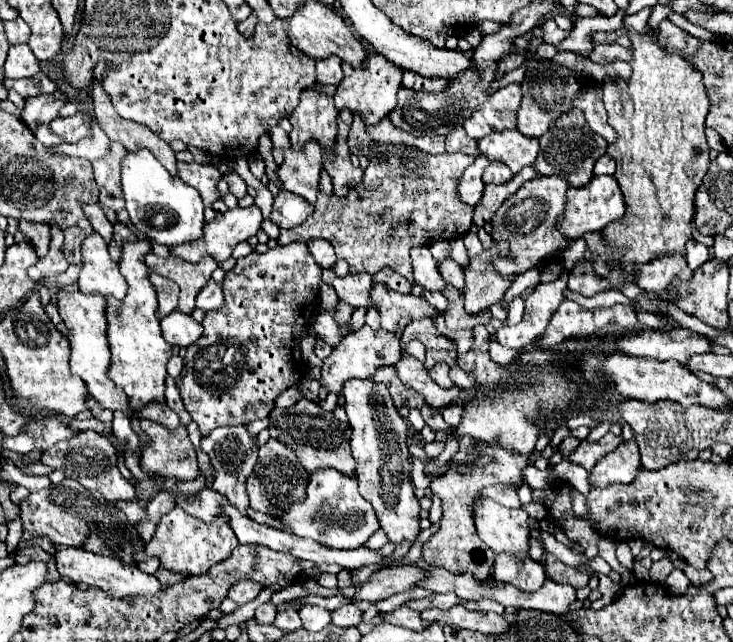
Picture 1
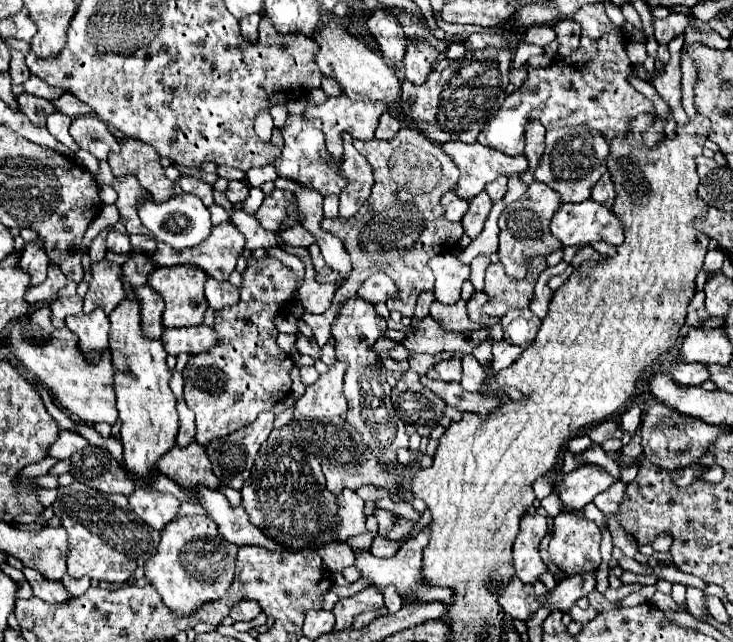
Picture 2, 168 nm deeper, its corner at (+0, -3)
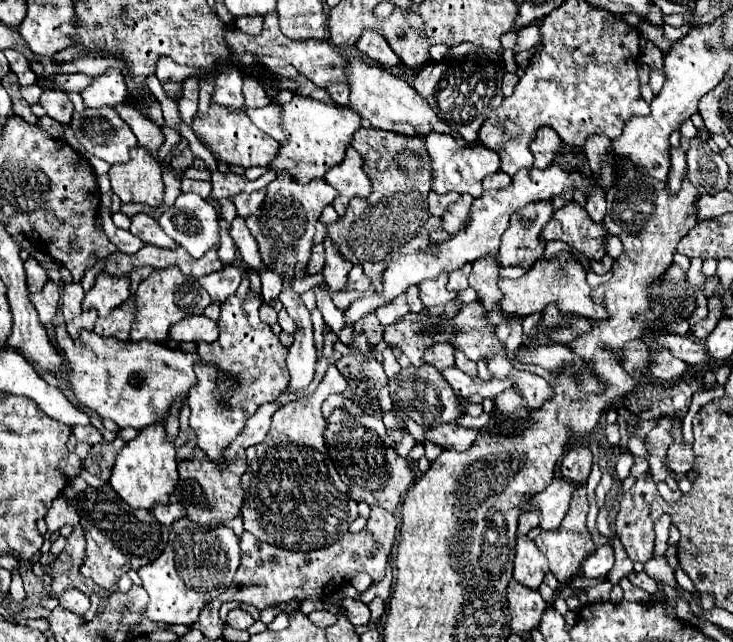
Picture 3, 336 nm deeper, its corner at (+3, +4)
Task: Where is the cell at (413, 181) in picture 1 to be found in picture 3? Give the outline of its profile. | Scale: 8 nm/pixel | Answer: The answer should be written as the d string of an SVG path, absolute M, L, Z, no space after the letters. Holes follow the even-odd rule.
M359 128L351 146L363 156L365 170L373 180L373 192L367 198L349 202L345 216L327 224L331 240L339 246L345 260L361 264L373 282L379 282L387 260L417 252L431 244L429 232L441 230L441 218L427 212L427 194L431 190L431 160L423 148L425 136L399 136L379 128ZM409 148L419 148L413 152Z

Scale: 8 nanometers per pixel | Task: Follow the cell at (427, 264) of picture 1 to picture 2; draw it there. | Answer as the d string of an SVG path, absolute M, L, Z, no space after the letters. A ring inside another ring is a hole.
M446 253L430 259L430 269L434 271L436 277L436 287L434 287L436 299L446 305L456 303L460 299L462 285L470 277L470 265L464 265L460 259Z

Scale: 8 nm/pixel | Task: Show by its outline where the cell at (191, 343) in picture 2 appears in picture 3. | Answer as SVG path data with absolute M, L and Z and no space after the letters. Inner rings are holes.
M203 314L183 318L181 322L177 322L169 330L169 338L175 340L175 342L183 342L183 340L187 340L187 342L199 342L199 340L213 342L217 336L219 336L217 324Z

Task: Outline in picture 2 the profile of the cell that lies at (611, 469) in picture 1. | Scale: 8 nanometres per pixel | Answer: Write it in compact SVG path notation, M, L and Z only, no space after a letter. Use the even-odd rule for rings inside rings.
M586 465L572 473L566 473L560 483L552 483L552 489L558 487L558 497L562 501L564 511L582 509L588 505L598 493L606 491L616 479L608 475L598 465Z

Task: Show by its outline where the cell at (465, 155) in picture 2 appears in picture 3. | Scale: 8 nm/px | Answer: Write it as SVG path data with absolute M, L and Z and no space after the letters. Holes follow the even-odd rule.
M431 132L425 138L425 148L431 156L433 162L433 190L439 194L447 194L447 192L457 192L457 194L471 194L473 198L479 198L483 194L481 188L481 180L499 170L499 154L483 144L475 144L475 146L459 146L459 142L451 136L451 134L439 134L439 132Z

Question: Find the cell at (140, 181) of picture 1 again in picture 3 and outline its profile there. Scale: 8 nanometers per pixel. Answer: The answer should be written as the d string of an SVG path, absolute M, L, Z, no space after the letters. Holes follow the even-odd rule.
M179 194L177 200L175 200L175 204L171 208L167 208L157 218L157 222L165 230L165 234L171 236L179 246L183 246L193 258L201 258L209 248L213 248L213 246L219 244L217 212L201 196L195 196L195 194Z

